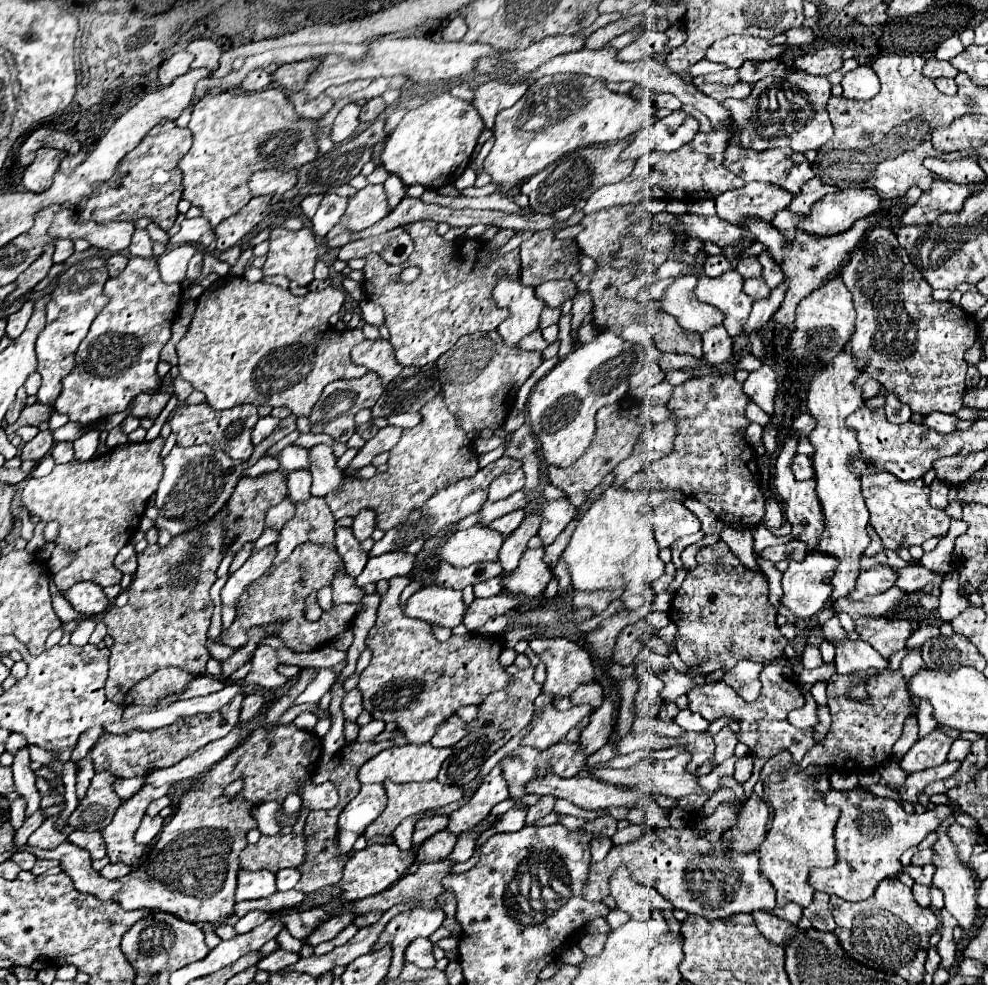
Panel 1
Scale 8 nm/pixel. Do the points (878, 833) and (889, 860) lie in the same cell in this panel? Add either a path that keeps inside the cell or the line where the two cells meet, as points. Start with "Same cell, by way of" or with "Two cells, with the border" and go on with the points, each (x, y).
Same cell, by way of (884, 846)

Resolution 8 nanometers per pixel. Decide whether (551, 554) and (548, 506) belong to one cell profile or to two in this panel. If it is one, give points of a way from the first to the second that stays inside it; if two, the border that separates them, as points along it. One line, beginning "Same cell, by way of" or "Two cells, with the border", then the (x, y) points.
Two cells, with the border (545, 546), (551, 545), (563, 532), (563, 529), (574, 518), (577, 518)

